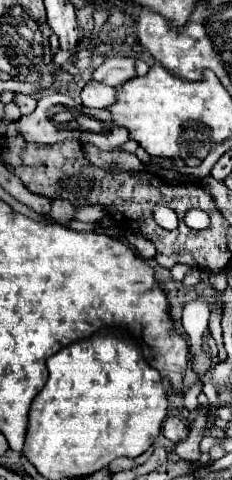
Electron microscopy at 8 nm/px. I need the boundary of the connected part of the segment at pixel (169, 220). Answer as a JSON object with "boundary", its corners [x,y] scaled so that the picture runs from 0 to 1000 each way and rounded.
{"boundary":[[[681,427],[672,435],[664,435],[664,456],[672,456],[672,465],[690,469],[690,473],[707,473],[707,477],[750,477],[750,473],[767,473],[772,456],[741,440],[741,435],[724,435],[716,427]]]}

